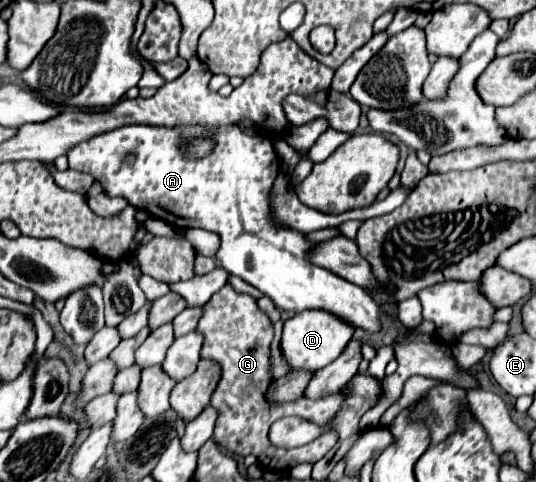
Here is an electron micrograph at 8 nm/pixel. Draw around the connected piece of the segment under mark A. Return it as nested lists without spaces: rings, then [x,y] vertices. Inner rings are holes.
[[[130,124],[120,126],[104,134],[96,134],[90,140],[84,140],[66,152],[68,166],[76,172],[86,172],[94,180],[98,180],[104,188],[104,194],[114,198],[122,196],[136,210],[146,210],[154,218],[166,220],[174,228],[202,228],[220,236],[220,248],[216,252],[216,262],[230,274],[242,278],[252,284],[266,296],[274,300],[274,304],[282,310],[328,310],[342,320],[350,322],[356,328],[364,328],[366,332],[378,332],[378,316],[380,306],[374,298],[362,290],[346,282],[344,278],[332,274],[310,262],[308,254],[316,246],[316,242],[306,240],[306,236],[294,228],[280,224],[270,208],[270,192],[276,176],[282,170],[278,162],[276,150],[268,138],[248,136],[238,126],[220,126],[210,130],[208,126],[146,126],[146,124]],[[186,136],[214,136],[216,144],[212,152],[204,158],[186,158],[180,152]]]

